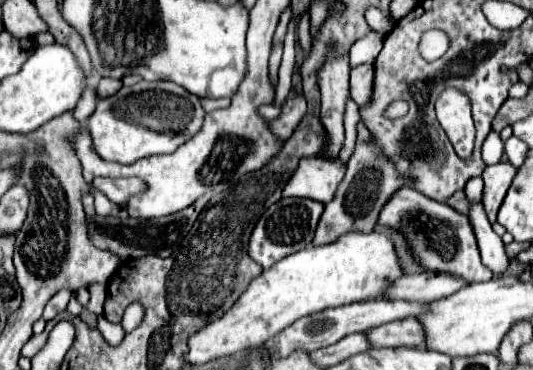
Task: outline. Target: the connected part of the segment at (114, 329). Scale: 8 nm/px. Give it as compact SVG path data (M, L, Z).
M97 316L97 330L107 338L109 344L119 344L125 336L123 328L119 324L111 324L105 316Z

